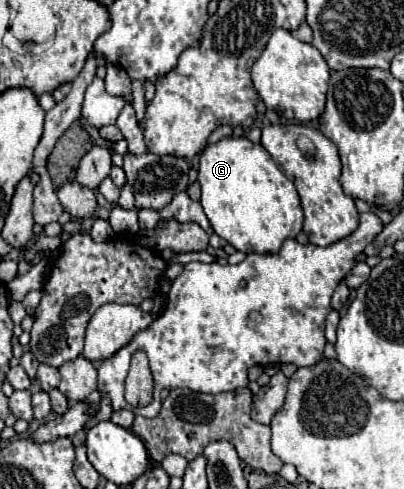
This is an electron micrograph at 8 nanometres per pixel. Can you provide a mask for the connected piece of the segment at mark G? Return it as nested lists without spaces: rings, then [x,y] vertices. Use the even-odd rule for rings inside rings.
[[[228,137],[214,145],[208,145],[200,153],[200,167],[198,167],[198,181],[202,185],[202,207],[210,219],[214,233],[226,239],[236,251],[242,253],[258,253],[258,255],[272,255],[278,253],[286,239],[294,239],[302,231],[302,205],[294,183],[278,169],[272,161],[270,153],[260,145],[252,143],[246,137]]]

